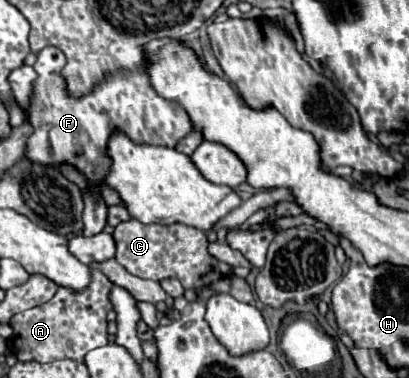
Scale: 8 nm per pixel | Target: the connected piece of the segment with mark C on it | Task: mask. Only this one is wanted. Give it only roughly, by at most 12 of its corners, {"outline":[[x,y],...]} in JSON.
{"outline":[[120,222],[116,262],[146,280],[184,288],[232,278],[230,294],[252,302],[244,278],[206,250],[184,224]]}

